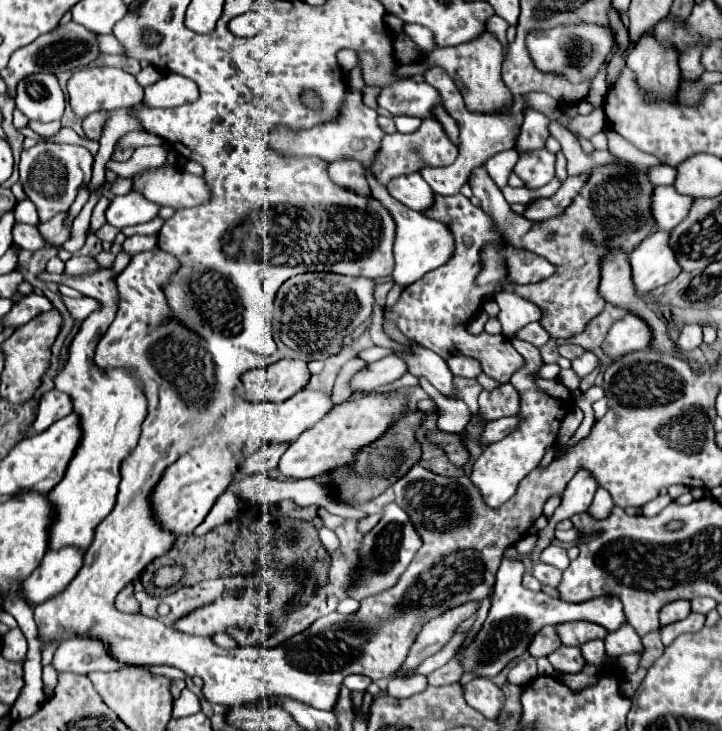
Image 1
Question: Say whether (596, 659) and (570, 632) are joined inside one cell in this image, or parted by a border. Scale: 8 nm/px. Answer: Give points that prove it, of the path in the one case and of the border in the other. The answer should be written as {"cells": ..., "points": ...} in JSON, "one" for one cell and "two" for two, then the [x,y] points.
{"cells":"two","points":[[580,647],[584,644],[587,644],[588,642],[592,642],[592,640],[604,640]]}

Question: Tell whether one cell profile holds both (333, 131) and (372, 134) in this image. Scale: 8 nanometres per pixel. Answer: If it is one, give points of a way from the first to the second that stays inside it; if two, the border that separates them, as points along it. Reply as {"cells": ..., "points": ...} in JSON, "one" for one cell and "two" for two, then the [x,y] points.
{"cells":"one","points":[[353,130]]}

